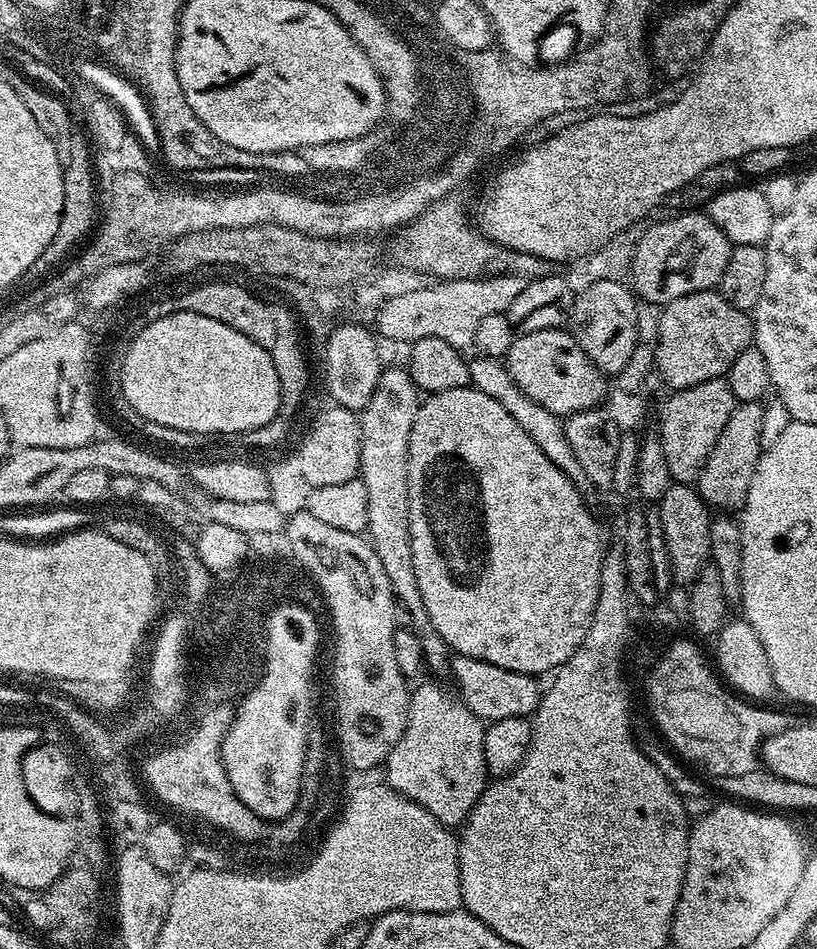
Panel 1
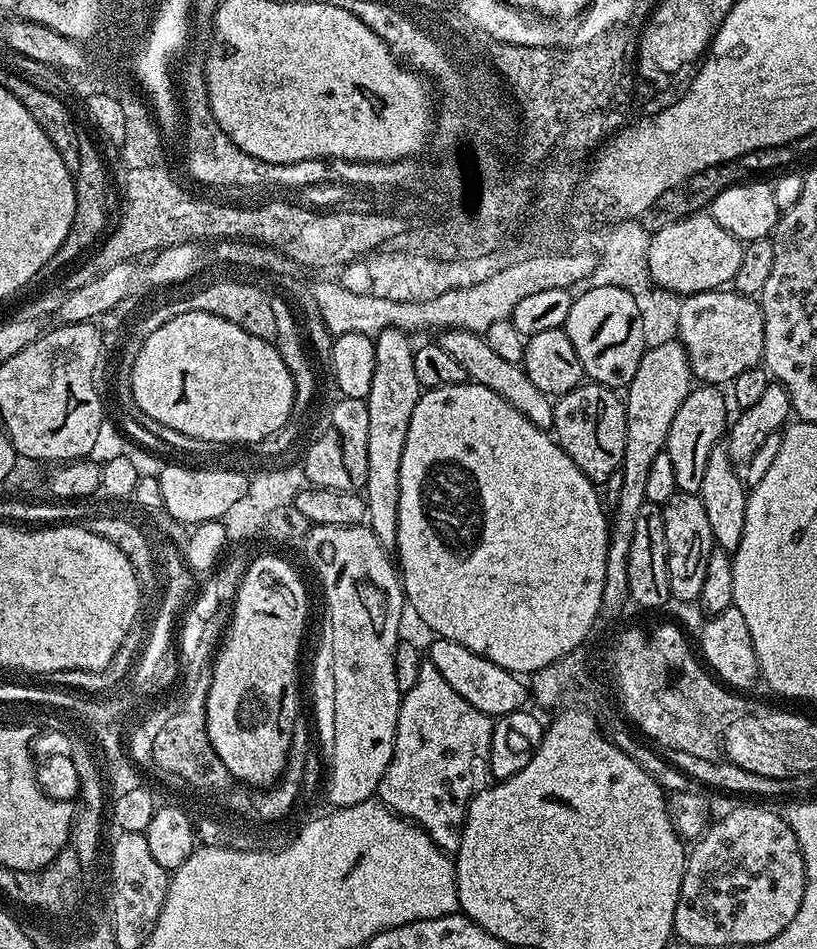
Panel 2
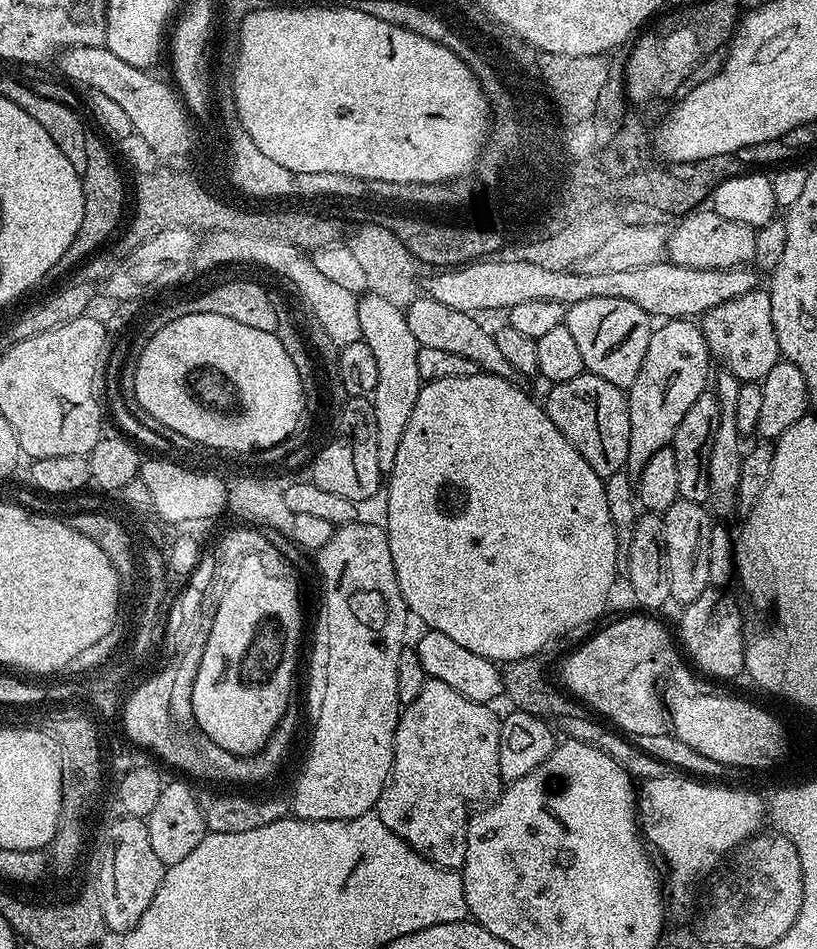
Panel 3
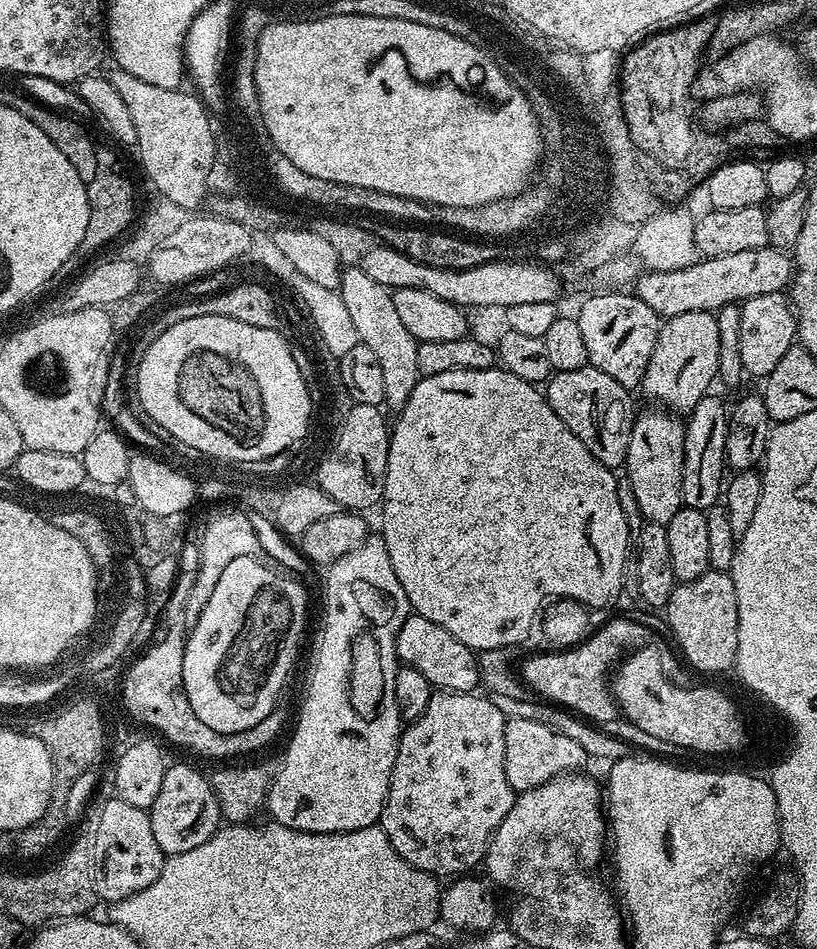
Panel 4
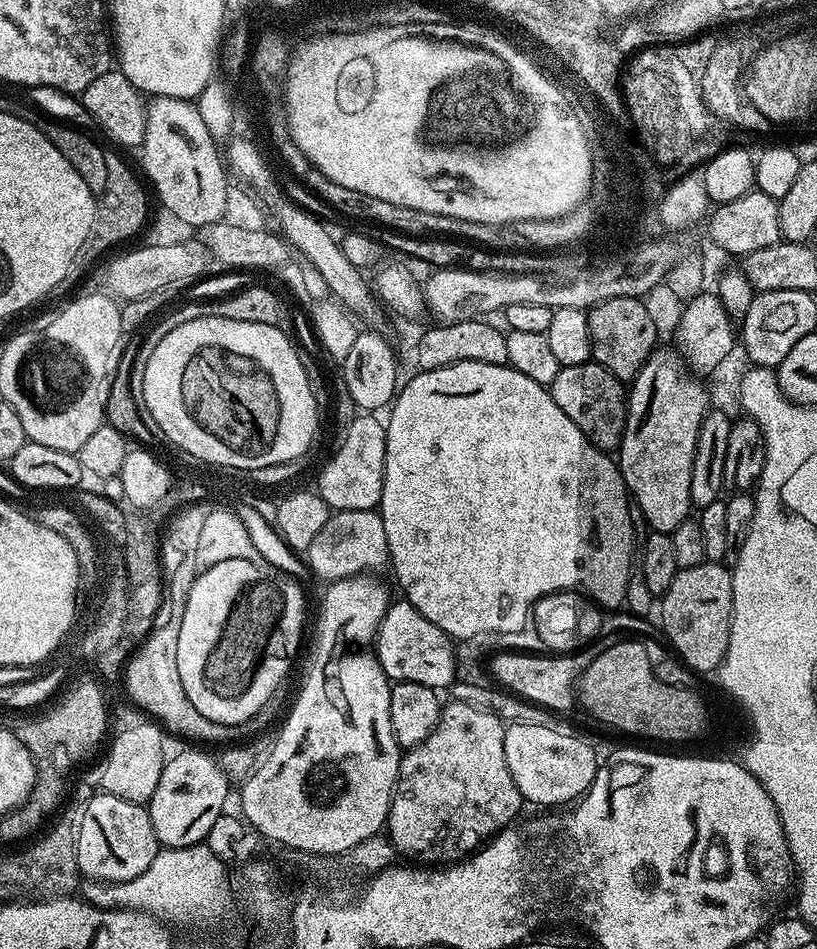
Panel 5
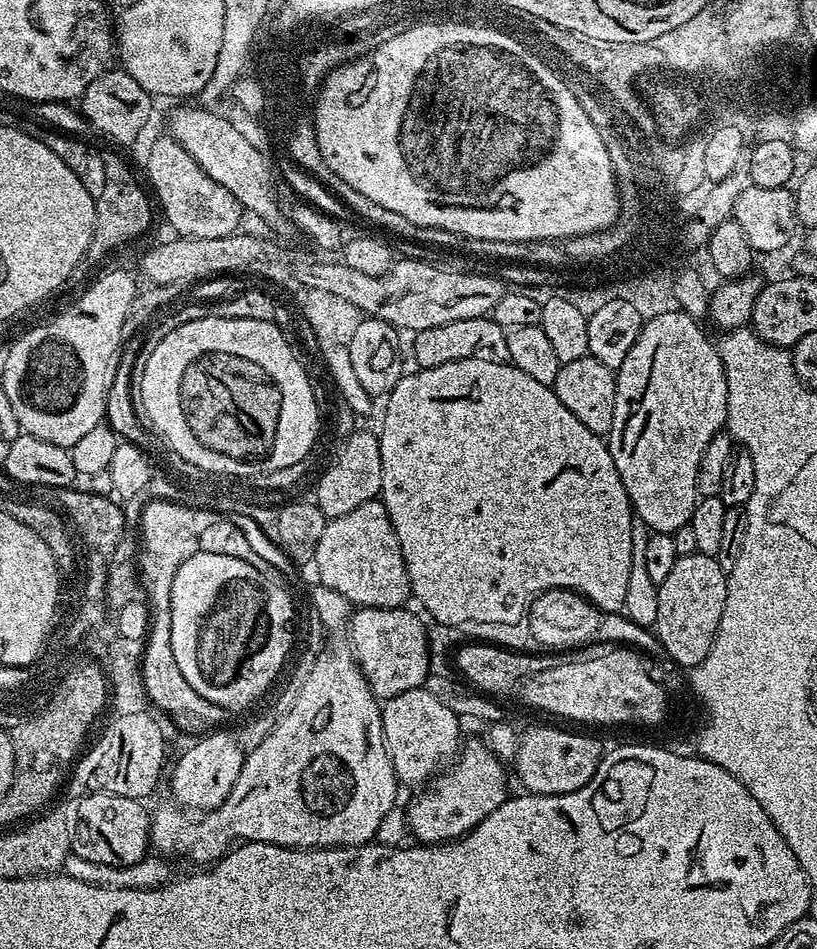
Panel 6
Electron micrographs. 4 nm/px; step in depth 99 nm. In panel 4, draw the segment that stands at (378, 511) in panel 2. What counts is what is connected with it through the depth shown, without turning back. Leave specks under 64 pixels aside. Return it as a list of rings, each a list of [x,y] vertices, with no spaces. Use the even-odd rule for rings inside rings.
[[[348,266],[341,271],[338,291],[346,310],[350,312],[359,343],[370,346],[370,351],[378,357],[382,366],[383,403],[389,404],[393,410],[404,408],[421,378],[418,370],[418,342],[401,321],[392,301],[392,292],[374,282],[374,278],[370,278],[370,274],[358,266]]]

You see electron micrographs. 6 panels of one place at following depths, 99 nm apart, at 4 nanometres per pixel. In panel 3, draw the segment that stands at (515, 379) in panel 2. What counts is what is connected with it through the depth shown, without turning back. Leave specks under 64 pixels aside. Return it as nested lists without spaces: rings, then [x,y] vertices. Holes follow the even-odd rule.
[[[420,294],[407,306],[404,317],[421,348],[431,346],[433,350],[447,350],[450,354],[462,354],[464,358],[478,362],[481,373],[489,376],[508,378],[513,375],[514,370],[510,362],[506,362],[506,357],[500,353],[495,335],[491,331],[487,332],[476,321],[479,319],[473,313],[453,310],[452,307],[438,302],[429,294]]]

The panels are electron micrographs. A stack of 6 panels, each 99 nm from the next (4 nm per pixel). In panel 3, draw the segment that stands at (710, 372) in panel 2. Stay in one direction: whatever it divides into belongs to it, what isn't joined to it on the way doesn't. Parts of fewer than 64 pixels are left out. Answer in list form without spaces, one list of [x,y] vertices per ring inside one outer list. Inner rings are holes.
[[[757,290],[754,292],[747,292],[742,294],[738,298],[730,298],[730,302],[722,302],[720,306],[714,306],[708,312],[705,312],[702,319],[699,321],[699,326],[702,331],[704,331],[704,337],[708,343],[708,350],[713,361],[720,360],[719,367],[726,371],[729,371],[730,374],[734,375],[741,382],[760,382],[763,381],[763,378],[766,374],[770,374],[770,370],[777,362],[782,359],[780,355],[780,347],[778,346],[778,334],[774,334],[774,318],[770,318],[770,298],[768,297],[767,291]]]

